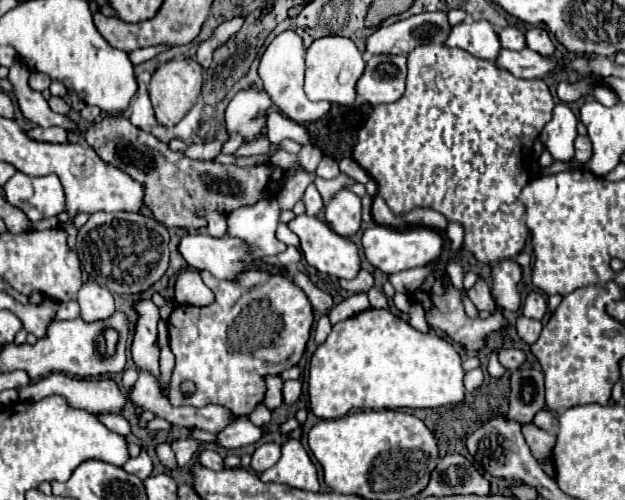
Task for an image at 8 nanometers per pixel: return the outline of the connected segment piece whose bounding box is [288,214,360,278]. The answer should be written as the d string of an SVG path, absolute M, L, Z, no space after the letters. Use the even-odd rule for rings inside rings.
M308 214L296 216L294 220L288 222L288 228L300 238L300 250L302 250L304 260L312 268L316 268L318 272L330 274L330 276L336 276L336 278L354 278L358 274L358 270L360 270L358 248L348 238L334 234L328 228L328 224L320 222L316 216L308 216Z

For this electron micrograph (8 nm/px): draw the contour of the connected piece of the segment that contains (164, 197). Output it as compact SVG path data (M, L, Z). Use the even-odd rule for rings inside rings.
M110 114L110 116L104 116L104 118L96 120L86 132L86 142L94 148L94 152L106 164L112 164L112 166L120 168L122 172L130 174L132 180L138 180L140 184L144 184L144 206L164 226L180 226L180 228L186 228L186 230L202 228L202 226L206 226L206 220L196 216L198 210L228 214L228 212L232 212L240 206L256 204L256 200L276 196L278 188L282 188L282 184L284 184L284 172L278 166L260 164L260 166L250 166L250 168L238 168L236 164L226 166L226 164L190 160L182 152L172 152L164 142L158 142L150 132L144 132L144 130L136 128L124 114L116 114L116 116Z

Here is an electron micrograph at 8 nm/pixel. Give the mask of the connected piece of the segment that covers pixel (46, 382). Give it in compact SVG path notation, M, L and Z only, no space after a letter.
M50 374L32 382L20 392L20 398L24 402L36 402L54 394L64 396L74 408L82 408L92 414L118 412L126 402L124 392L110 378L82 380L66 374Z

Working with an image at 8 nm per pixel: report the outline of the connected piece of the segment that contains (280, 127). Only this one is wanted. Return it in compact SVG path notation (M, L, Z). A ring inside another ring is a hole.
M272 112L268 116L268 138L270 138L272 146L276 146L276 148L284 138L292 138L292 140L300 142L302 146L310 144L310 136L308 136L306 128L296 124L294 120L284 118L280 112Z

